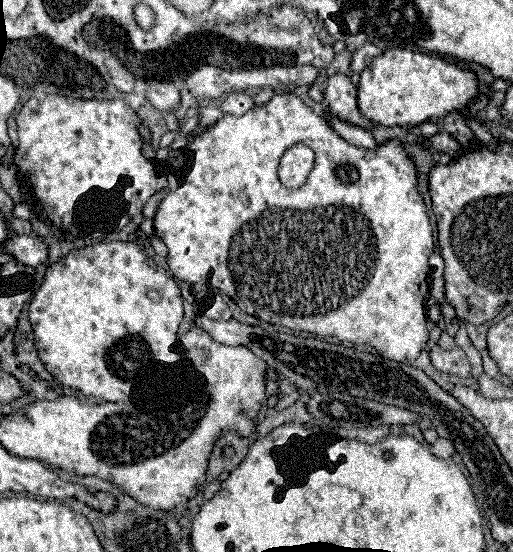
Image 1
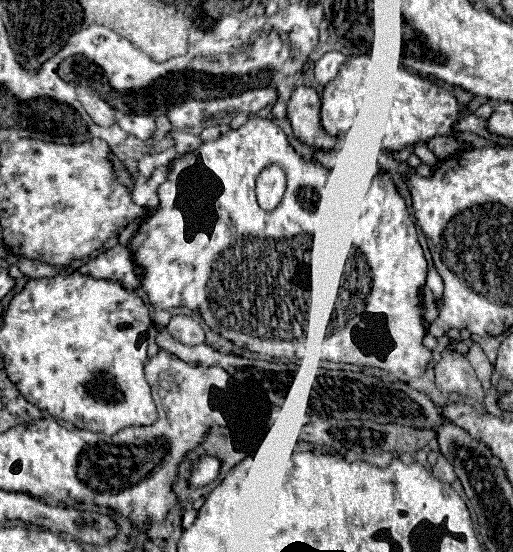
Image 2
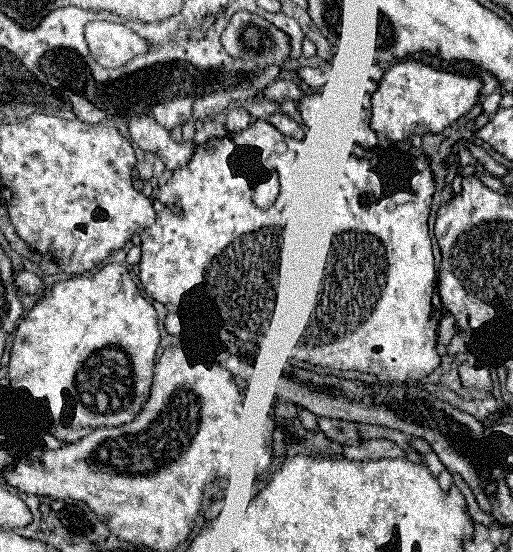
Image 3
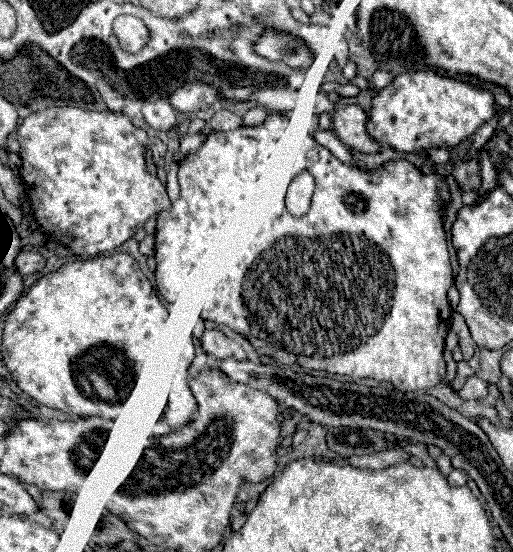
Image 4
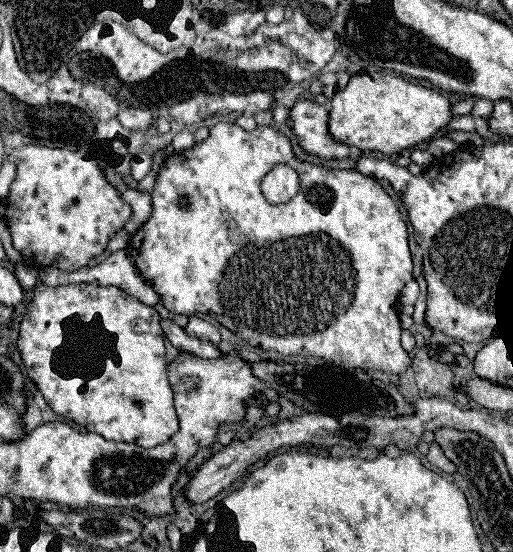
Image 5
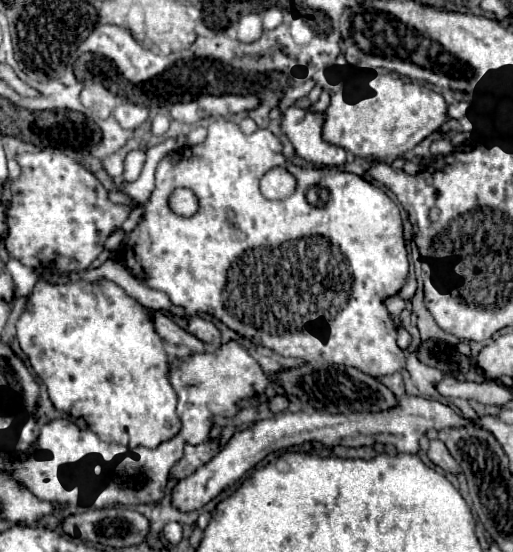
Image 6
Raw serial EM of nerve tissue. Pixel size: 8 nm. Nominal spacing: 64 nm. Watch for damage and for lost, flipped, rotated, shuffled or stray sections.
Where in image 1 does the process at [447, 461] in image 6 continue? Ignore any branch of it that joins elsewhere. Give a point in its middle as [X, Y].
[442, 448]

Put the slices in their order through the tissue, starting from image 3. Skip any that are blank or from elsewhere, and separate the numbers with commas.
3, 4, 1, 2, 5, 6

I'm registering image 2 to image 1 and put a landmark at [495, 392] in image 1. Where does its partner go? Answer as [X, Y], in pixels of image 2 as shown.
[502, 411]

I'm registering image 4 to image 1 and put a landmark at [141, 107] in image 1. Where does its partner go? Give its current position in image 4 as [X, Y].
[134, 123]

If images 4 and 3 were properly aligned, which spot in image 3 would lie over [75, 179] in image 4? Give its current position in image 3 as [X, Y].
[52, 191]

